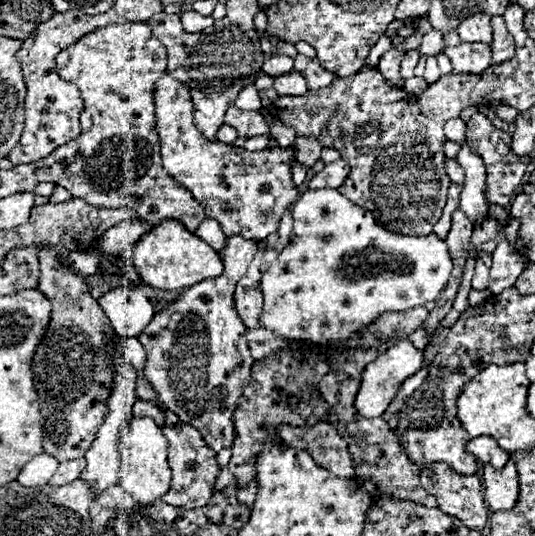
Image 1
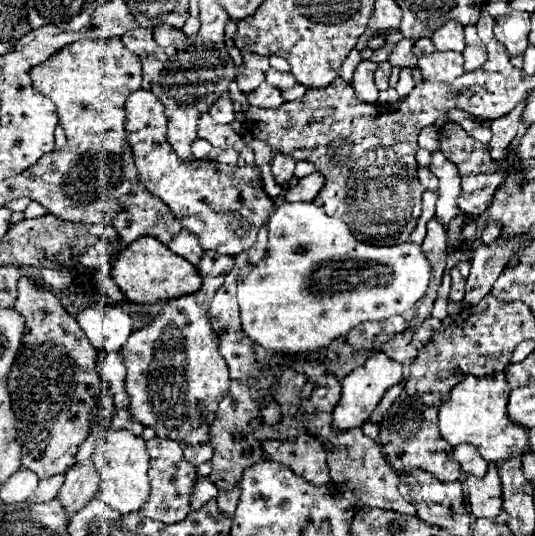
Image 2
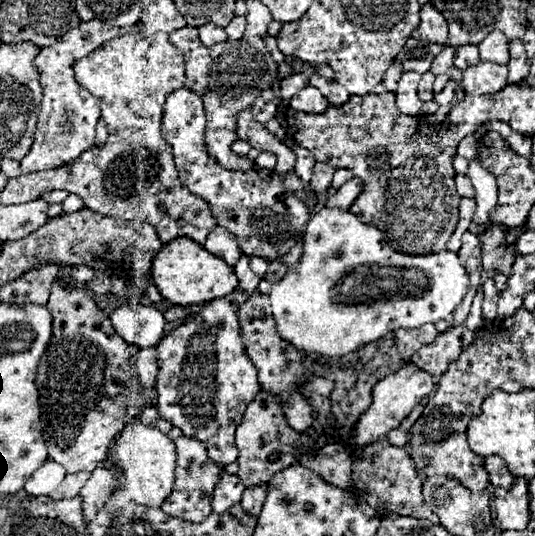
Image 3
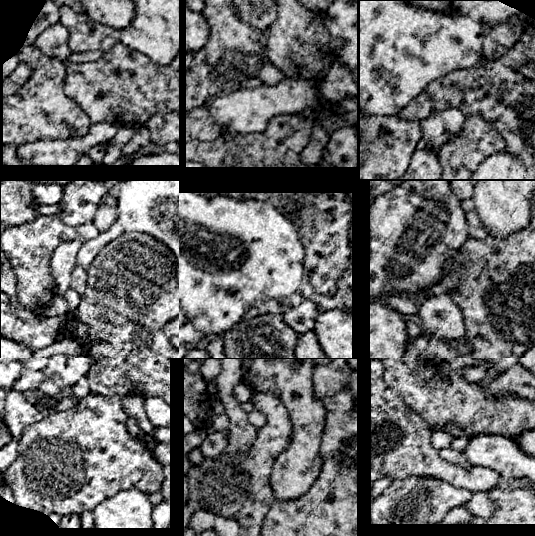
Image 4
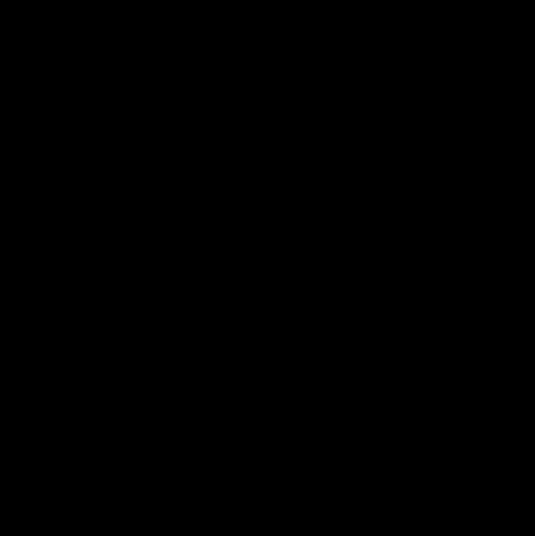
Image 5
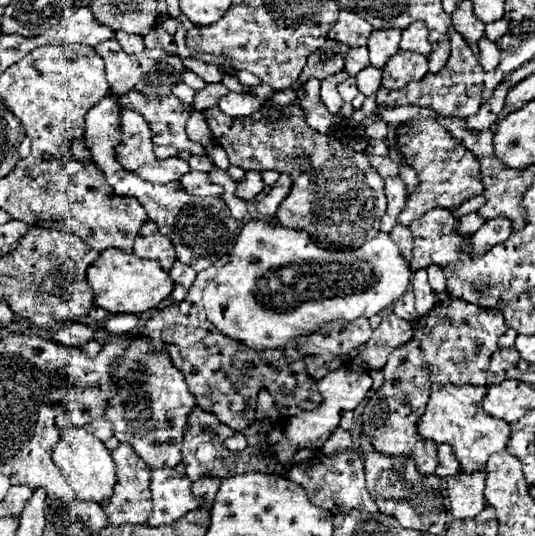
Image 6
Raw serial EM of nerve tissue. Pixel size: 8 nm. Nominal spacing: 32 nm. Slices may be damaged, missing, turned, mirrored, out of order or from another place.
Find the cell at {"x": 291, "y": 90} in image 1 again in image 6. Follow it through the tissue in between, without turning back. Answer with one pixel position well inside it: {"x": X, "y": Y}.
{"x": 235, "y": 104}

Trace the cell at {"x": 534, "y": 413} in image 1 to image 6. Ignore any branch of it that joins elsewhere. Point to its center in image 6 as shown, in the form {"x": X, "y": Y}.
{"x": 511, "y": 401}

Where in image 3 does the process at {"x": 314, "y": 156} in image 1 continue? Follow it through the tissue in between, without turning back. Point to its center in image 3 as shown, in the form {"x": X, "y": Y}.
{"x": 323, "y": 177}

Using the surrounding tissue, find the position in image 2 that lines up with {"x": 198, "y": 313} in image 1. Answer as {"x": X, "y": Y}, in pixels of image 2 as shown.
{"x": 175, "y": 327}

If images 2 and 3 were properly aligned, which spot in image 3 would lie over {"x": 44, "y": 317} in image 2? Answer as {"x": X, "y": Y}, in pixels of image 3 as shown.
{"x": 76, "y": 311}

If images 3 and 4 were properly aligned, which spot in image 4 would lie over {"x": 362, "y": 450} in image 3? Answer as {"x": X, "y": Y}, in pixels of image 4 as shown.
{"x": 306, "y": 82}

